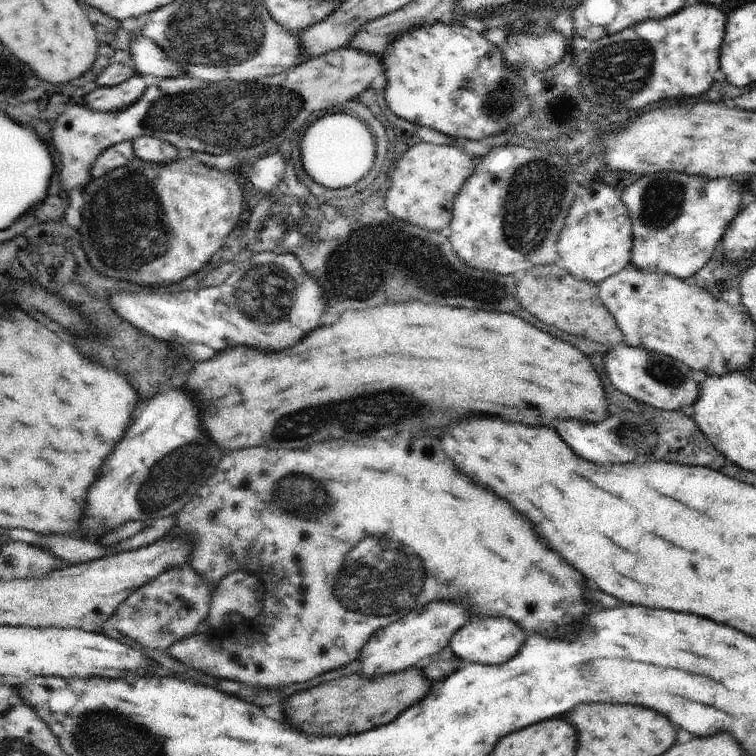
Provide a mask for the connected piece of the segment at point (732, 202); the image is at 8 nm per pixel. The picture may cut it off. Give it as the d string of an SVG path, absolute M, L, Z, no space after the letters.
M662 172L641 176L621 195L628 212L631 213L633 224L633 247L631 248L630 264L638 270L651 273L664 273L681 279L688 279L700 270L718 252L721 238L733 222L736 215L743 210L746 194L742 184L730 184L728 178L706 180L702 176L688 176L678 172Z

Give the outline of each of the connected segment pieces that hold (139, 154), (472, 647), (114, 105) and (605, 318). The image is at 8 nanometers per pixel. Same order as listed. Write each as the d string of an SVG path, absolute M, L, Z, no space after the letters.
M146 135L135 138L133 141L135 158L156 164L168 164L178 160L183 155L173 144L165 140Z
M478 617L471 619L453 634L449 647L458 659L480 662L480 664L504 664L506 660L516 656L526 636L528 634L524 630L520 630L506 617Z
M136 74L121 85L97 86L84 96L81 104L93 111L116 113L133 105L144 94L151 81L149 76Z
M559 264L538 265L527 270L518 282L516 298L530 314L534 314L546 324L553 324L568 334L584 336L588 340L616 344L624 341L625 336L614 315L601 299L600 285L601 283L577 279Z

